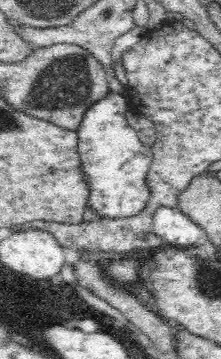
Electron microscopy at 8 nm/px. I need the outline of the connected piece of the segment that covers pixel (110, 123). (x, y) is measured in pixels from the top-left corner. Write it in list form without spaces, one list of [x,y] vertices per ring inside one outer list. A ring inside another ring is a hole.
[[[110,92],[107,96],[85,102],[84,106],[86,109],[83,118],[74,131],[77,135],[74,151],[77,152],[78,161],[82,161],[82,175],[88,183],[85,187],[90,187],[88,205],[92,211],[96,211],[100,217],[108,217],[108,220],[137,215],[146,207],[150,195],[147,171],[151,164],[151,147],[140,142],[138,135],[126,120],[126,112],[131,109],[128,98]]]

